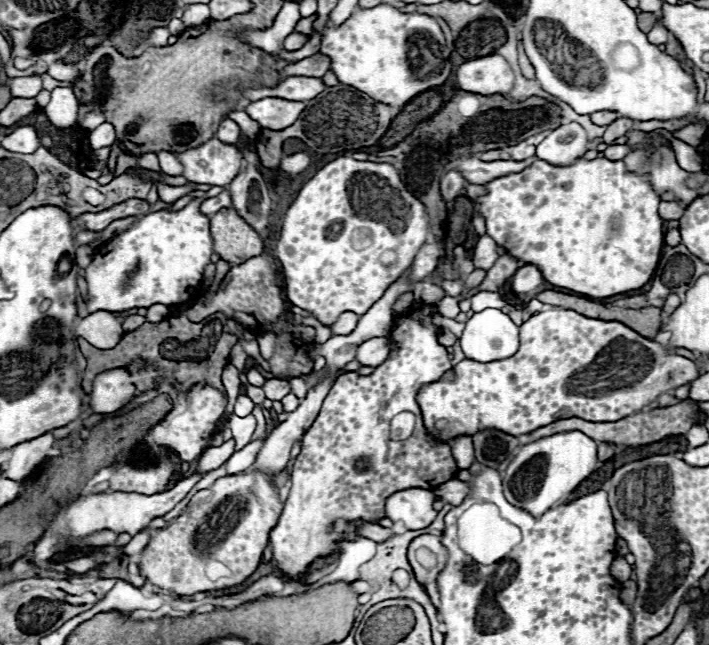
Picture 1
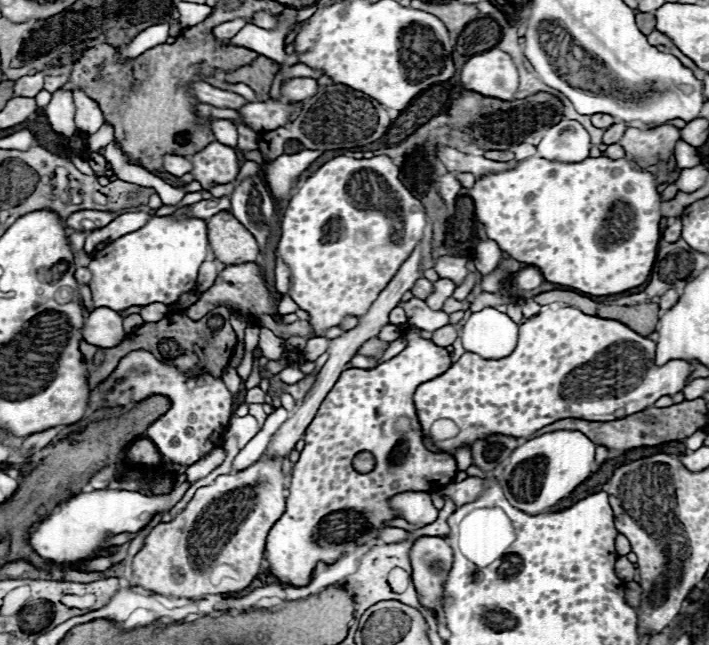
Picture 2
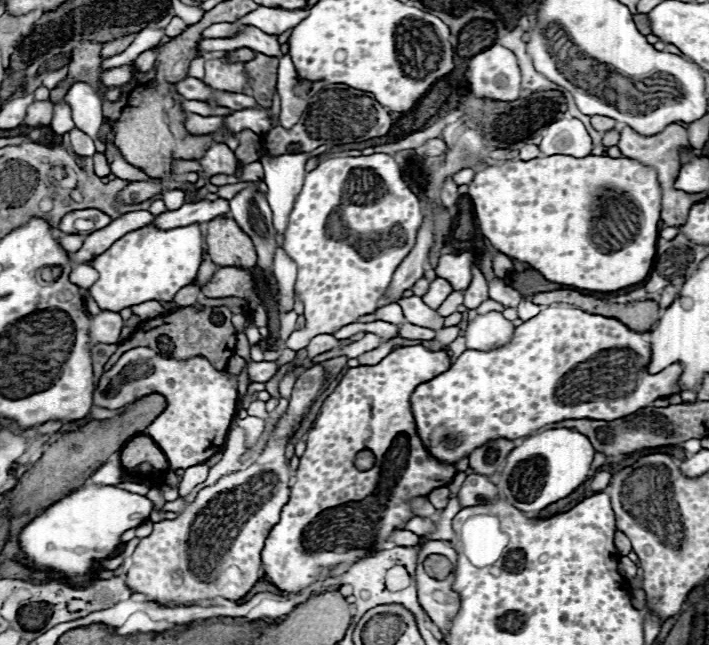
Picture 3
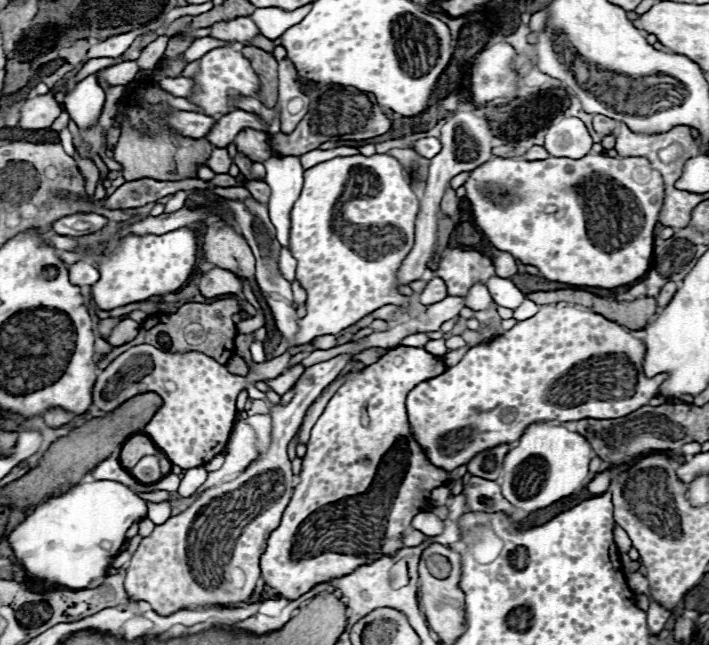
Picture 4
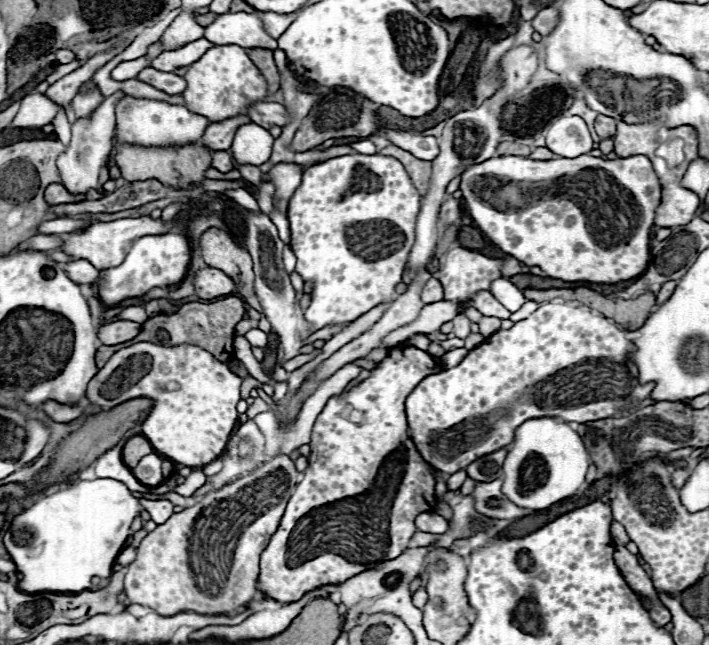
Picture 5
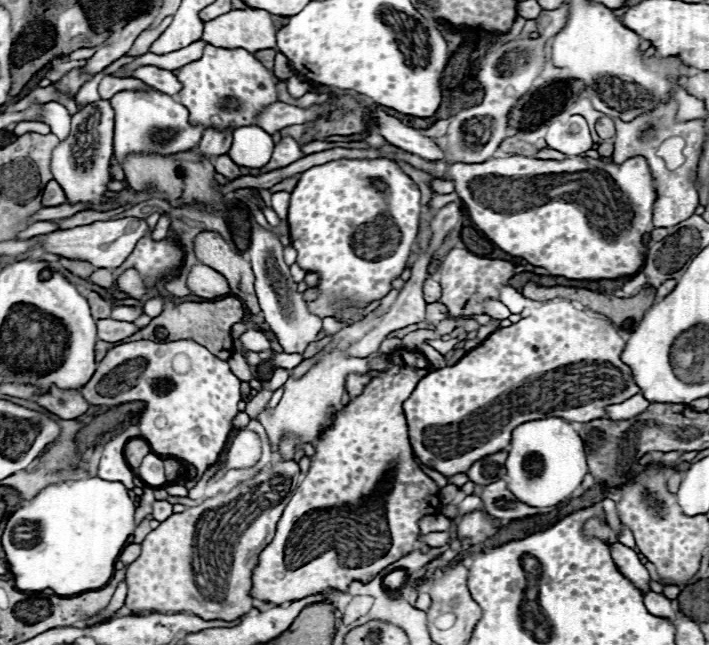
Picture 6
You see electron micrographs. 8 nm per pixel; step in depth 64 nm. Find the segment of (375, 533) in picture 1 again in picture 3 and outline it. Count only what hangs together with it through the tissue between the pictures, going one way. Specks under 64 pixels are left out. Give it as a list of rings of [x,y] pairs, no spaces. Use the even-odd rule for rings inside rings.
[[[396,530],[390,536],[390,542],[398,544],[398,546],[416,546],[416,544],[420,544],[420,536],[410,530]]]

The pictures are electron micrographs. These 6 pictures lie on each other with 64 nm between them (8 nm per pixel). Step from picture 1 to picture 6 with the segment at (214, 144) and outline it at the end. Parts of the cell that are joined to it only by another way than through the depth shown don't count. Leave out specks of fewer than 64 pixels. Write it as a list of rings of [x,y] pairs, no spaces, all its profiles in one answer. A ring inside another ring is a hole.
[[[228,154],[212,158],[212,164],[214,164],[216,172],[218,172],[218,174],[222,174],[222,176],[226,176],[228,180],[236,180],[236,178],[240,178],[240,176],[242,176],[240,168],[230,160],[230,156],[228,156]]]

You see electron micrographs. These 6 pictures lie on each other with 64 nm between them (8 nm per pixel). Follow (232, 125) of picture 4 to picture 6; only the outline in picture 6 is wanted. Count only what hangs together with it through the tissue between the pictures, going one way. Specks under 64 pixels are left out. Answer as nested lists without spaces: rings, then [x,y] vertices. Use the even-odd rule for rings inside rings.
[[[208,128],[208,130],[204,130],[204,136],[198,144],[198,152],[200,152],[200,156],[208,156],[208,158],[222,156],[222,154],[228,154],[230,144],[232,144],[230,132],[218,132],[214,128]]]

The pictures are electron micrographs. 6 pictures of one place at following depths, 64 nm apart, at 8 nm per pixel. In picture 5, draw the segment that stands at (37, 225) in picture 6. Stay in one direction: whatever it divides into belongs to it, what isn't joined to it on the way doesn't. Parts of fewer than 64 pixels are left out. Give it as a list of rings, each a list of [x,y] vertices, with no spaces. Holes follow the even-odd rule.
[[[56,218],[56,220],[46,220],[42,222],[36,230],[40,234],[62,234],[62,232],[74,232],[78,228],[86,228],[86,220],[72,220],[72,218]]]

